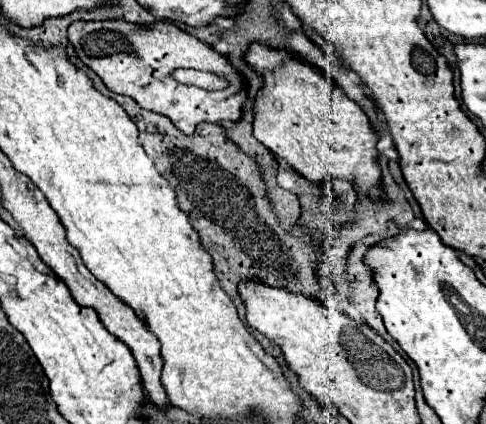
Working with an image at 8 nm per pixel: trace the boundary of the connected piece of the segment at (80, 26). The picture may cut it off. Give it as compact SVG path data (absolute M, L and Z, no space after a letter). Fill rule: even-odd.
M79 20L69 26L69 44L75 48L77 58L91 68L111 92L129 96L141 108L171 118L173 124L189 136L195 132L199 122L235 122L241 118L241 106L247 96L241 76L233 70L225 56L217 54L211 46L199 42L173 22L157 20L151 26L137 26L125 20ZM175 68L205 70L225 78L229 86L215 92L201 90L197 86L181 86L169 78L169 72Z

